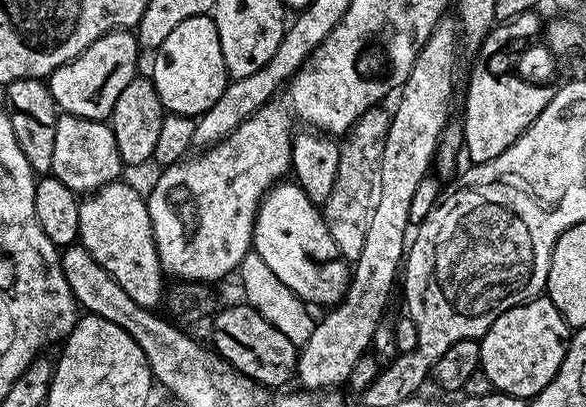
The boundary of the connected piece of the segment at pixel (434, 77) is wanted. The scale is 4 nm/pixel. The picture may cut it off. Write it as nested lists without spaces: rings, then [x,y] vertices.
[[[443,19],[434,27],[426,45],[419,50],[405,84],[401,85],[402,97],[398,100],[398,109],[393,109],[390,118],[380,166],[380,202],[376,202],[376,214],[372,214],[368,234],[364,237],[364,251],[360,253],[360,258],[352,261],[348,290],[327,311],[330,313],[315,323],[312,338],[301,345],[296,380],[302,383],[299,385],[303,389],[334,390],[342,386],[338,384],[345,385],[352,374],[352,366],[367,355],[374,342],[376,326],[387,315],[386,307],[390,304],[394,288],[396,292],[400,269],[408,251],[408,233],[412,228],[408,209],[412,207],[412,194],[416,194],[416,186],[420,186],[422,179],[431,171],[442,132],[452,120],[450,103],[454,100],[458,52],[459,29],[453,19]]]

